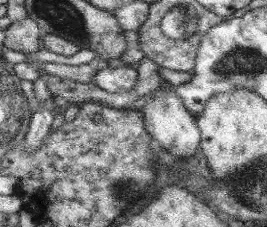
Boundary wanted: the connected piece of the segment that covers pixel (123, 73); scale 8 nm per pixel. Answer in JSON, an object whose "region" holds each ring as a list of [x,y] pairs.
{"region":[[[110,64],[97,70],[93,75],[93,84],[111,94],[130,94],[131,87],[137,81],[136,70],[122,64]]]}

